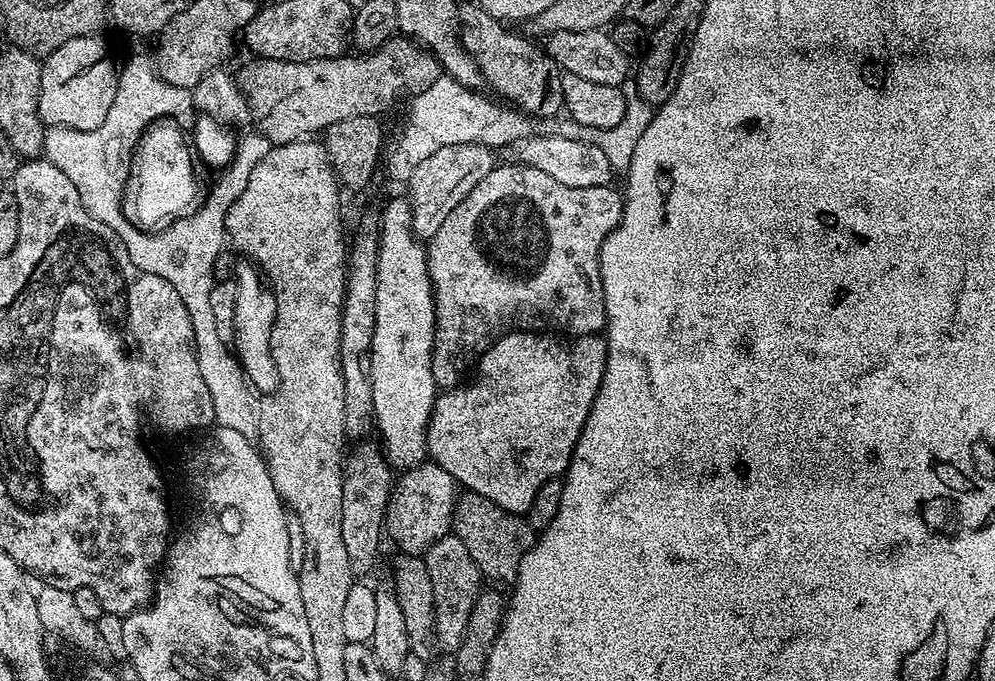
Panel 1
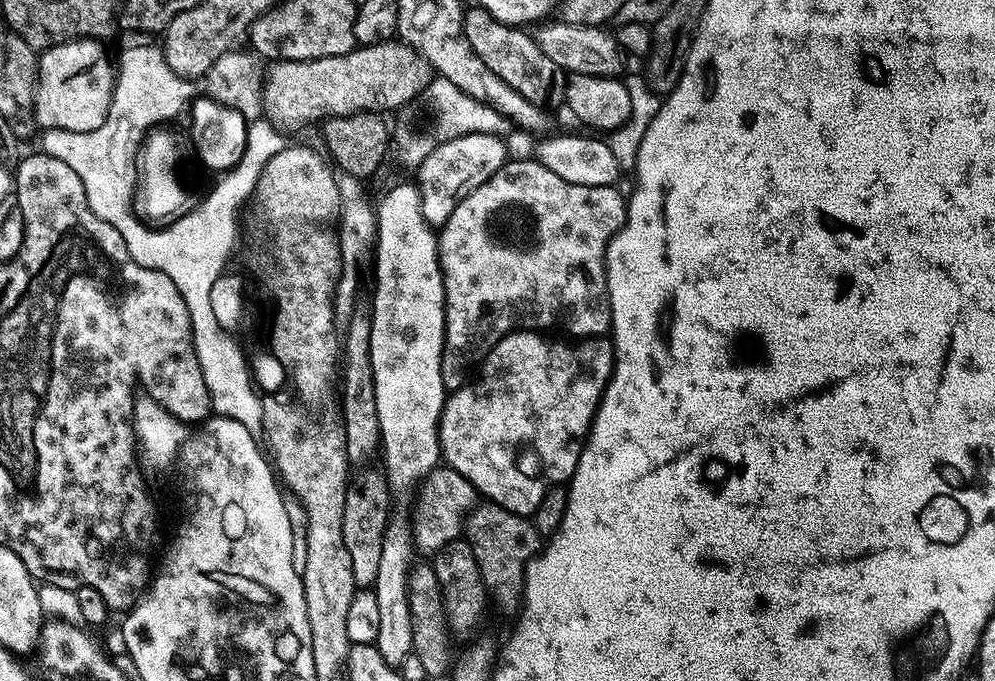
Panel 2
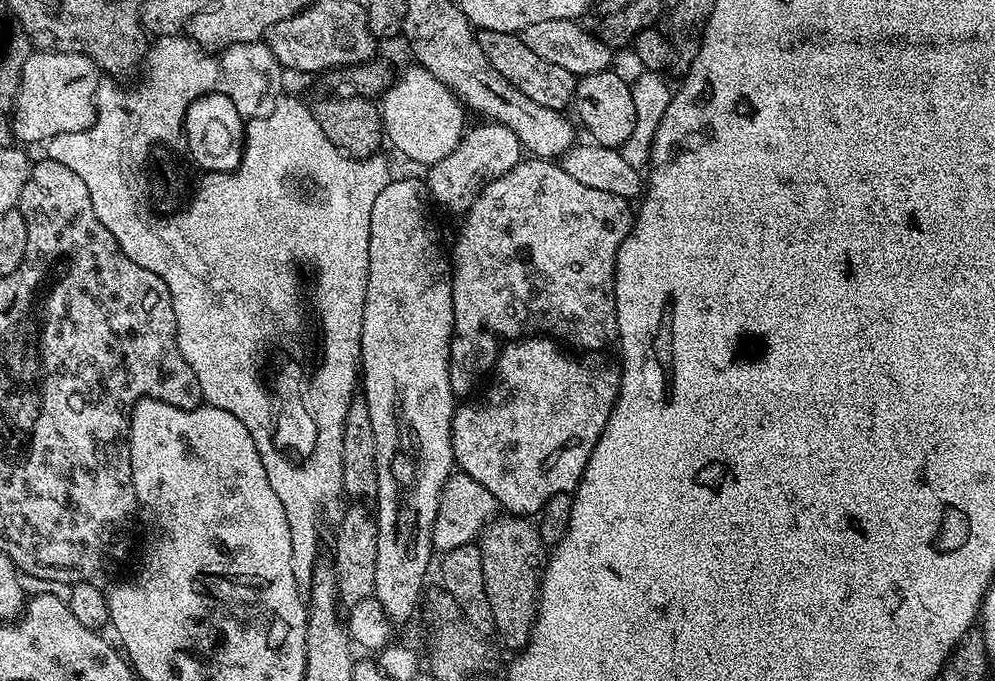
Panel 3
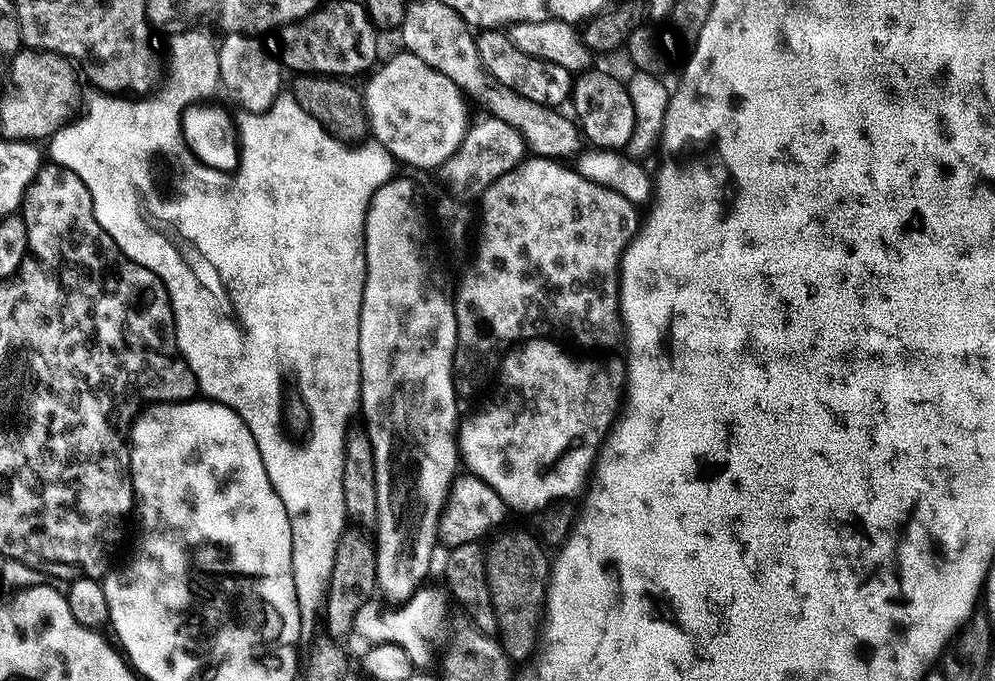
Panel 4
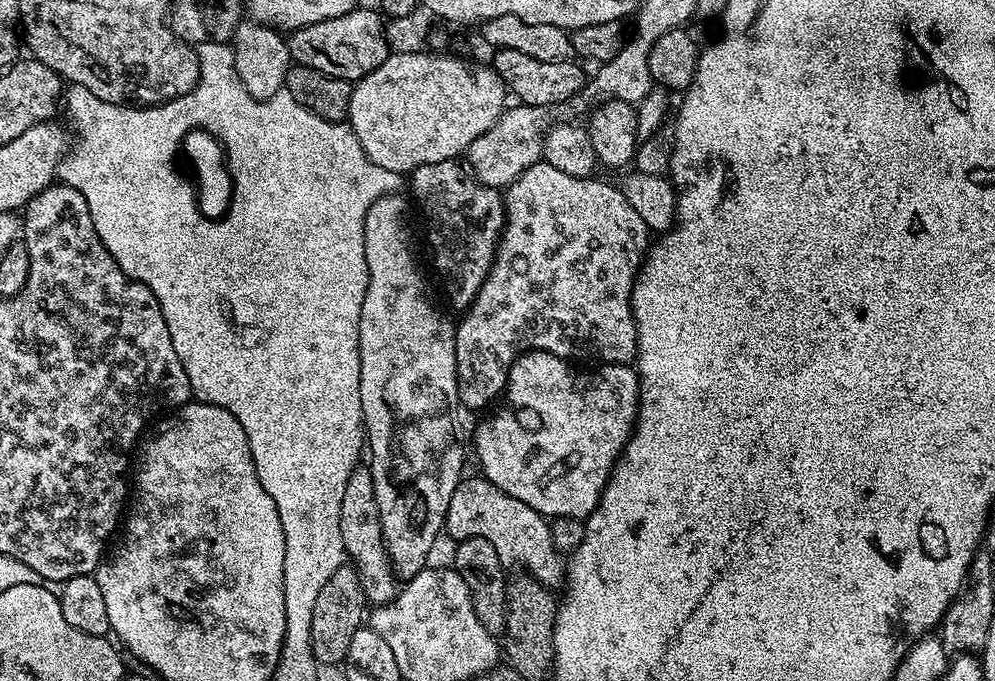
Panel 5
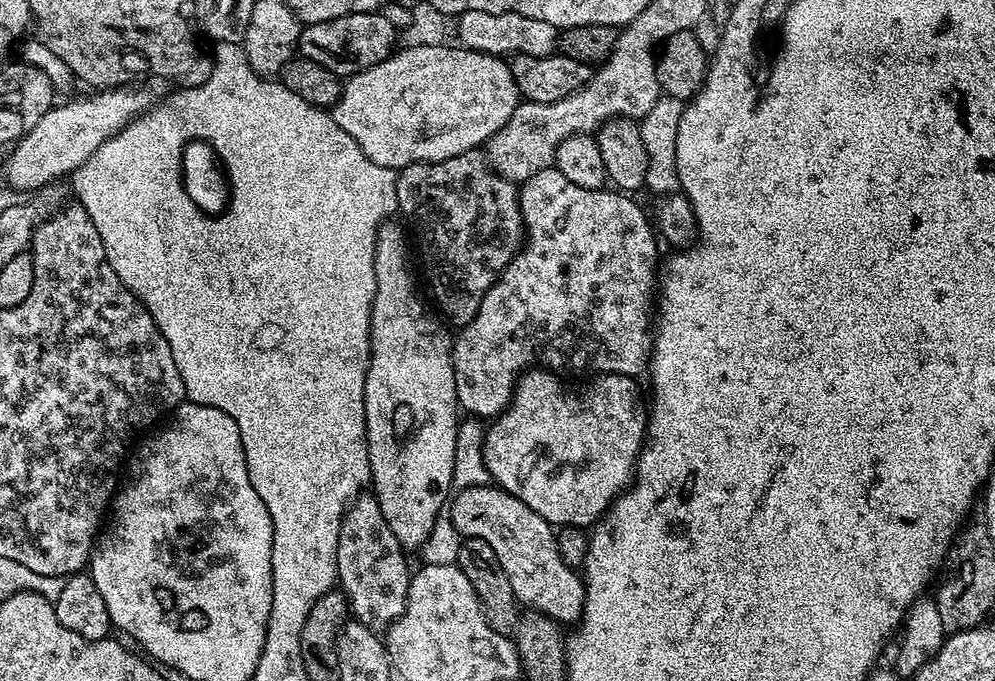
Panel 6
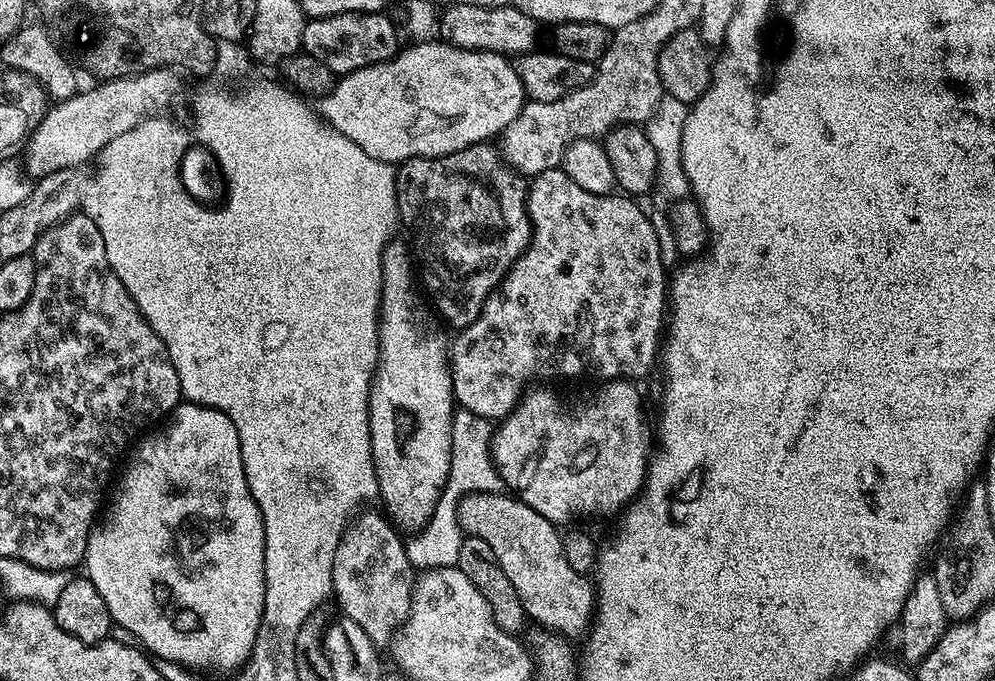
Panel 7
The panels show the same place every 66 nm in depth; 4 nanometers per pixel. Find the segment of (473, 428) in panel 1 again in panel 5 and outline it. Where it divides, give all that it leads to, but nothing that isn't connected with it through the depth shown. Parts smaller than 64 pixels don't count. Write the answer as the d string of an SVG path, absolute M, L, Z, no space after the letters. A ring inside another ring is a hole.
M522 352L510 366L508 405L476 428L476 460L482 476L506 490L510 498L526 502L541 516L565 516L585 521L600 504L612 467L624 454L640 406L640 377L627 364L600 364L597 372L579 372L565 357L549 352Z

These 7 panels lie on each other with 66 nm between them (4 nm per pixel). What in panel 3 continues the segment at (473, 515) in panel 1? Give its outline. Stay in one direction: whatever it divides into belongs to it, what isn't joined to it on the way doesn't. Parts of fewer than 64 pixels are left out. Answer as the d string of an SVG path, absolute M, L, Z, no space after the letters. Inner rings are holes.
M500 514L478 537L478 547L482 554L482 582L486 582L486 598L490 602L490 614L494 614L494 632L504 639L508 648L522 650L532 636L536 624L536 610L540 598L540 577L546 563L546 546L539 537L537 525L531 519L515 514Z

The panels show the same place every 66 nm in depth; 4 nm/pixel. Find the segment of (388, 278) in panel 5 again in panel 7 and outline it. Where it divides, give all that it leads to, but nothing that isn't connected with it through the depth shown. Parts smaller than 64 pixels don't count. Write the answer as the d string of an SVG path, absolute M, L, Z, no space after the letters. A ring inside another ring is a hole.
M399 238L393 239L384 248L382 260L382 294L380 295L380 363L376 366L376 374L368 393L368 425L370 426L370 442L372 443L372 461L376 467L376 487L379 499L384 499L384 509L393 521L401 527L419 527L431 519L433 509L439 503L442 489L448 481L448 471L452 466L452 417L454 415L454 397L452 394L452 369L450 367L450 340L444 337L445 329L435 311L426 303L425 297L418 291L417 281L414 279L414 260L410 255L410 248Z

